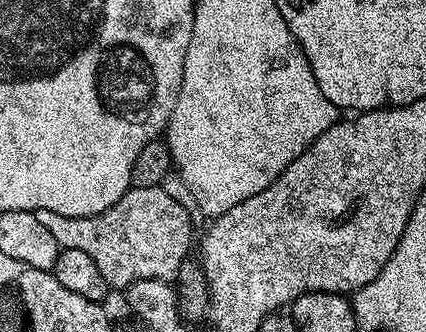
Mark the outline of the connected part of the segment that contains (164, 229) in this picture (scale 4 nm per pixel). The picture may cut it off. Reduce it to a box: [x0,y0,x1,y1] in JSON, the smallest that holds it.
[38,186,193,288]

